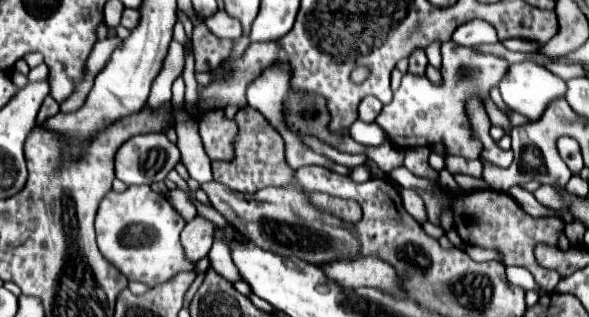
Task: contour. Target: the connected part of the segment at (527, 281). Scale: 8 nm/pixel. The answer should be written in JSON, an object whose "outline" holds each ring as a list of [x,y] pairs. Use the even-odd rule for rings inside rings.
{"outline":[[[507,266],[507,278],[509,282],[521,286],[523,290],[539,290],[537,282],[533,280],[531,272],[525,270],[525,268],[519,268],[519,266]]]}

